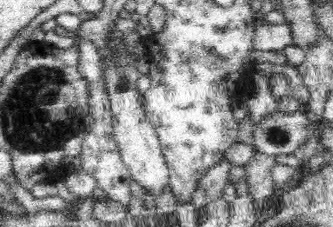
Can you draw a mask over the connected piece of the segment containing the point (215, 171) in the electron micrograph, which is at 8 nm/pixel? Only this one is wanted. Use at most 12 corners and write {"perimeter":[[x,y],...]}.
{"perimeter":[[224,158],[200,180],[191,200],[197,211],[222,199],[230,163]]}

